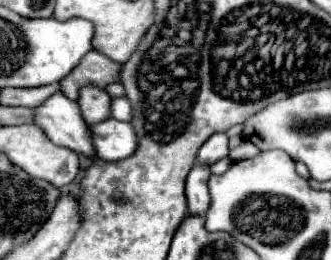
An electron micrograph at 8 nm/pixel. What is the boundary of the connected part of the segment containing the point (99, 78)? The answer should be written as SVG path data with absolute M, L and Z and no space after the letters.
M89 51L89 55L85 55L85 59L81 59L81 63L77 65L77 71L73 71L69 79L61 81L61 91L65 97L75 101L79 87L95 85L99 89L105 89L109 83L117 81L119 69L121 65L111 61L109 57L101 55L99 51Z

